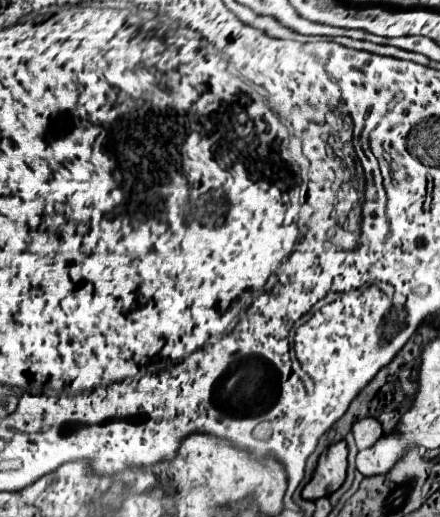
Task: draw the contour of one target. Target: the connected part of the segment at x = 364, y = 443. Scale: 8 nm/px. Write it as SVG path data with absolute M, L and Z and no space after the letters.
M362 418L352 426L352 434L356 438L356 446L358 450L366 450L370 446L374 446L384 434L382 434L382 426L376 418Z

